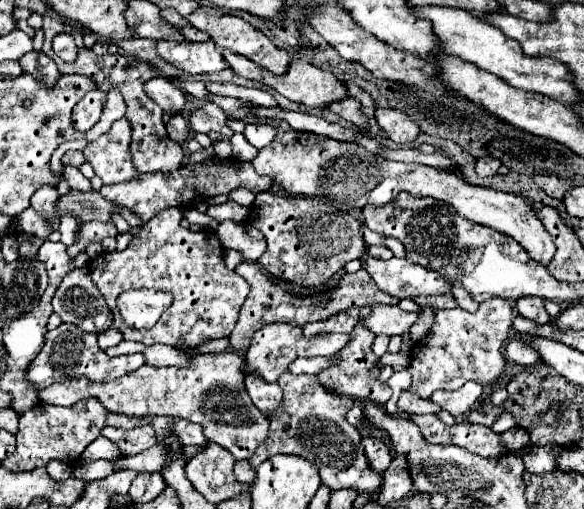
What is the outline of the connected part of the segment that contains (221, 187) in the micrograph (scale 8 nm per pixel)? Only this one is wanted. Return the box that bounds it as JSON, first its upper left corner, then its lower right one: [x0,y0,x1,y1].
[101,157,271,223]

